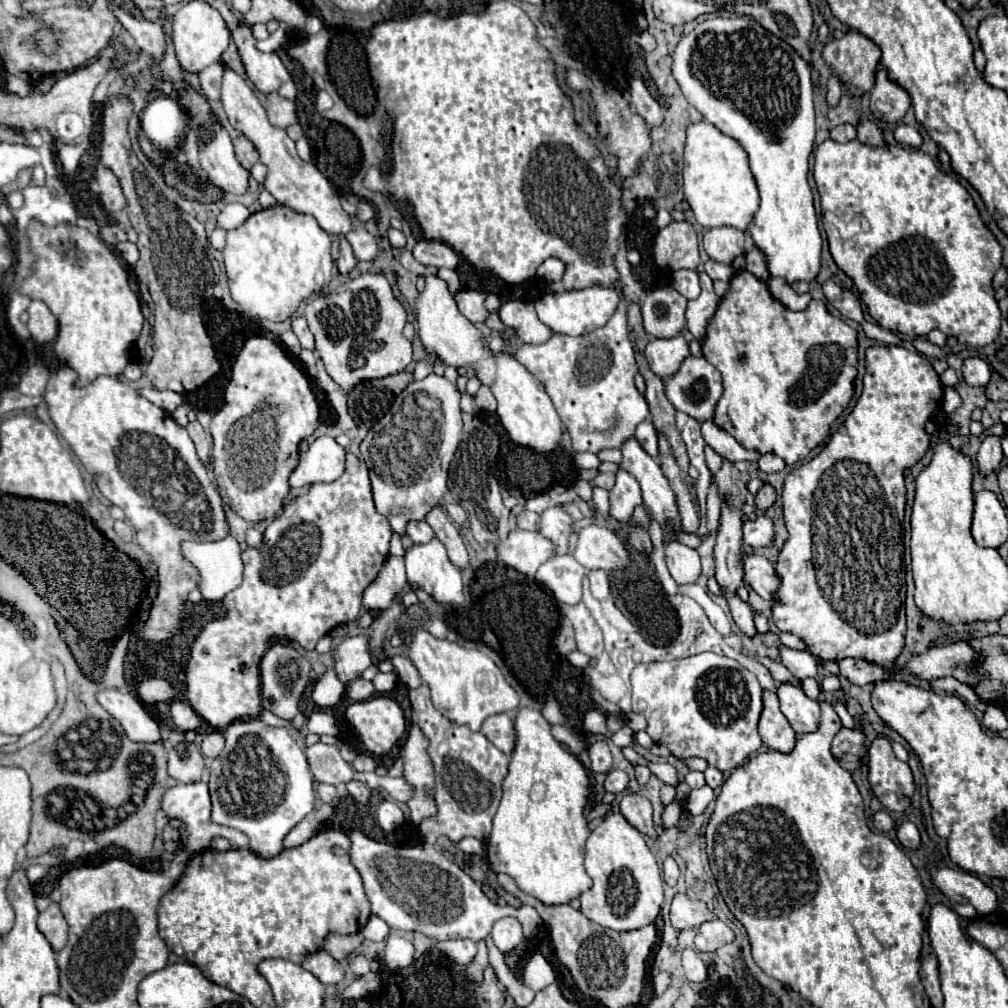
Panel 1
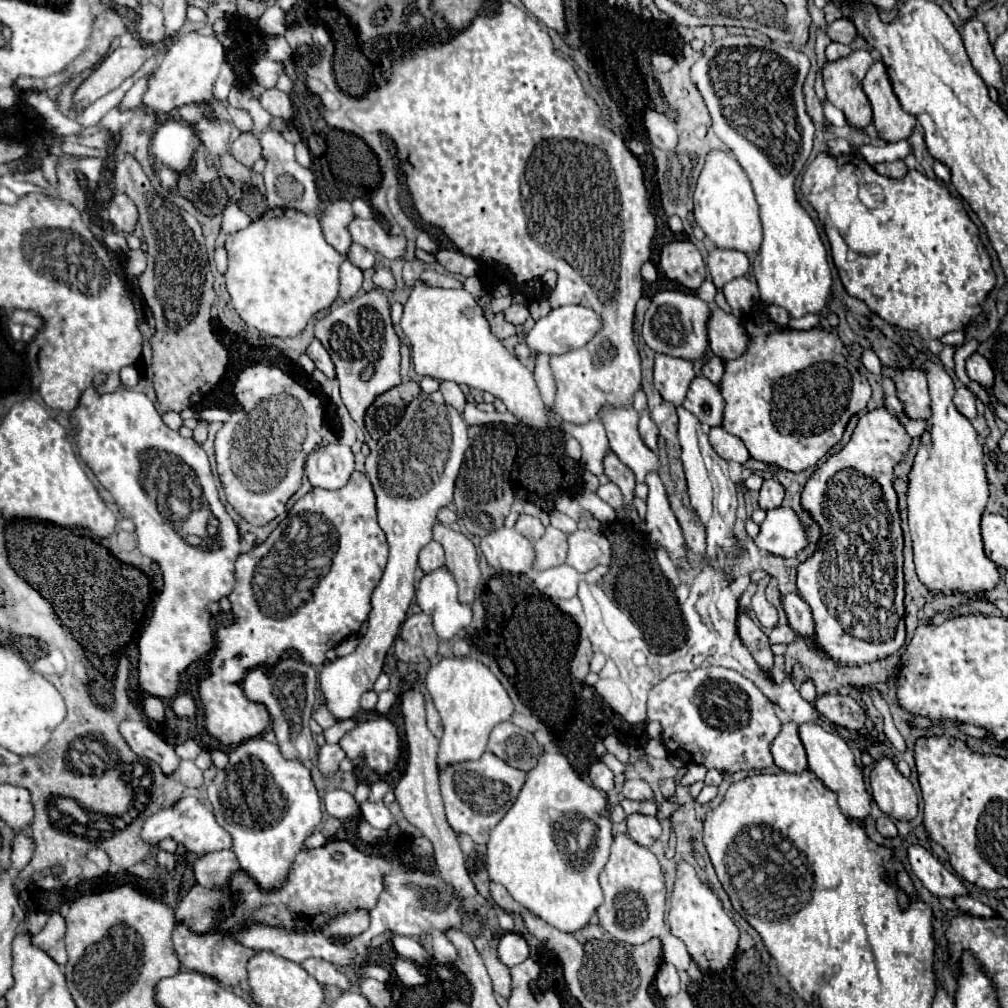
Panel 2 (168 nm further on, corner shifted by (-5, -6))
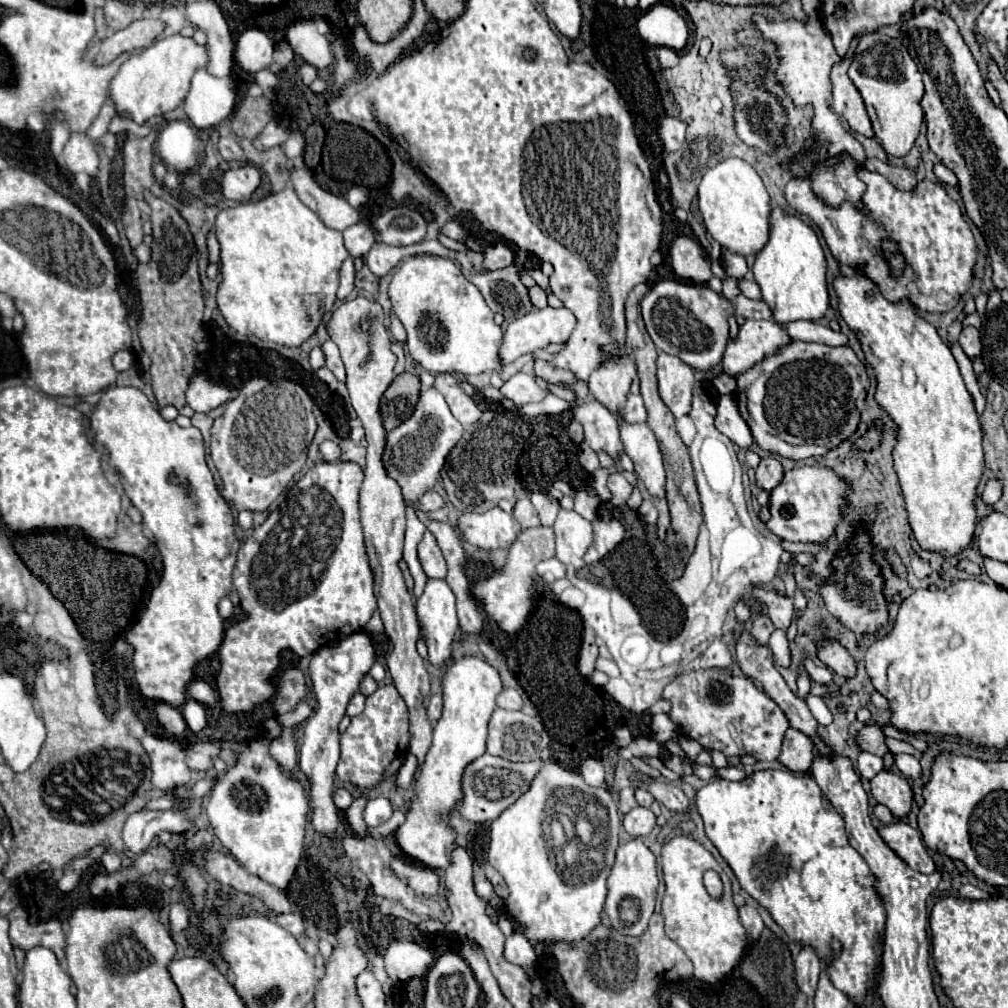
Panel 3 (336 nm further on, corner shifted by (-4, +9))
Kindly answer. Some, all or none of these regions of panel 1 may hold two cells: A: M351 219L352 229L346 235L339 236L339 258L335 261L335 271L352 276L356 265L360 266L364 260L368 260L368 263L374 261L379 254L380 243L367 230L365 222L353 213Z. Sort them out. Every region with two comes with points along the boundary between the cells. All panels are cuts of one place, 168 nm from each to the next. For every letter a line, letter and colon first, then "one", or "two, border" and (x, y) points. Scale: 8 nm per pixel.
A: two, border (345, 235), (345, 239), (351, 246), (355, 258), (360, 263)

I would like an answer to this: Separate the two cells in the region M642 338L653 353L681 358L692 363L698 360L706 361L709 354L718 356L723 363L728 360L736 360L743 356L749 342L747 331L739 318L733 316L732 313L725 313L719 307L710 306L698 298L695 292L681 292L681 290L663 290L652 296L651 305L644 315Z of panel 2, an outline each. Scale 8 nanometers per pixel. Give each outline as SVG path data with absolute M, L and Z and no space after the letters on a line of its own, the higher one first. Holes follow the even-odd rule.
M663 290L654 294L646 310L642 324L642 338L656 354L665 354L697 362L706 361L710 354L708 347L708 320L713 306L701 300L695 292Z
M713 306L708 320L708 347L710 354L718 356L723 363L736 360L747 350L749 336L743 323L732 313L725 313Z

